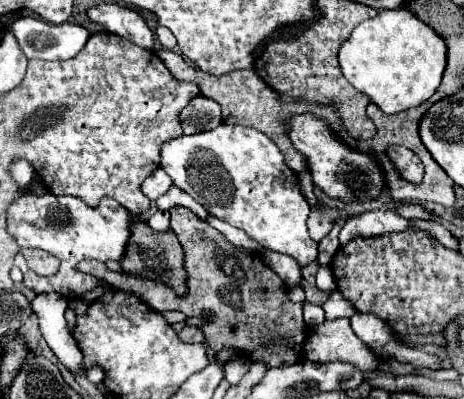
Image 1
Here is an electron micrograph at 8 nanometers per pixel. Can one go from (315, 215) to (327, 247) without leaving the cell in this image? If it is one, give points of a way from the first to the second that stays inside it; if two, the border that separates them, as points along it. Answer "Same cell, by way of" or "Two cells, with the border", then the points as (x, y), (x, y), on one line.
Two cells, with the border (318, 243), (330, 233), (330, 230), (332, 230), (333, 225), (339, 222)

